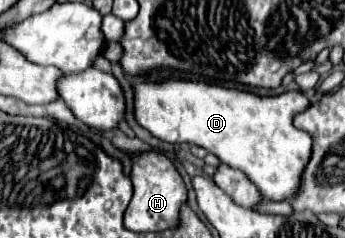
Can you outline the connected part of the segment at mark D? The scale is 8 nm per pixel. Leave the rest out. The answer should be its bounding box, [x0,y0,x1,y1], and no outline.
[132,76,312,200]

